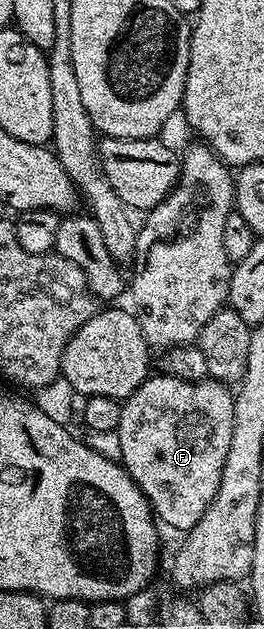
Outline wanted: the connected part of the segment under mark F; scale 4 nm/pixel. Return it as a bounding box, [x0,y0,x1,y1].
[116,372,234,532]

